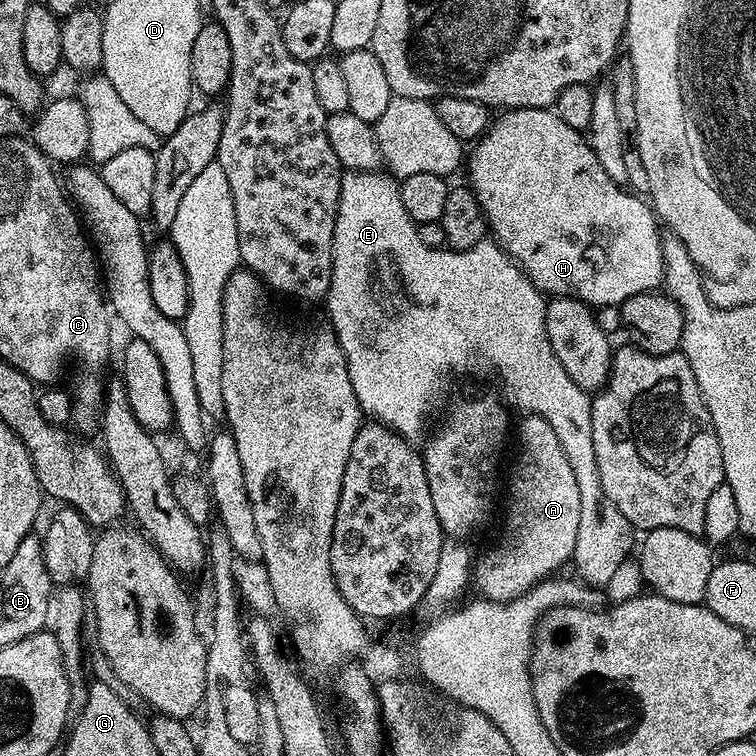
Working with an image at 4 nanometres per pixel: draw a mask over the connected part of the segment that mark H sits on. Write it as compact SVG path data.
M510 108L499 113L500 116L491 121L487 132L471 145L472 157L466 160L468 180L472 193L478 198L484 219L488 222L495 243L499 244L509 256L513 257L522 271L528 275L530 282L549 297L574 296L589 306L597 309L608 305L620 305L626 298L636 296L640 292L655 292L664 283L664 258L661 244L662 229L651 203L631 196L627 187L616 184L606 170L594 158L594 150L588 145L587 135L579 128L566 126L562 118L552 108Z

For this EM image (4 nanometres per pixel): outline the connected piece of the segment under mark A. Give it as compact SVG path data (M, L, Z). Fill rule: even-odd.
M524 414L519 417L520 425L515 425L514 440L520 443L520 453L516 456L516 465L512 468L512 477L508 480L508 509L504 512L504 529L500 532L500 541L497 542L493 548L485 550L481 556L477 555L474 560L474 567L470 572L470 580L476 588L488 600L497 600L498 603L504 604L507 602L514 602L519 596L525 596L536 584L542 583L549 579L553 574L559 570L563 564L567 565L574 554L574 542L578 542L578 517L582 510L582 497L578 494L578 478L574 478L574 470L570 466L570 458L566 458L566 450L562 450L562 442L558 442L558 434L554 434L554 429L550 426L550 422L546 422L546 418L541 416L533 416L531 414Z

